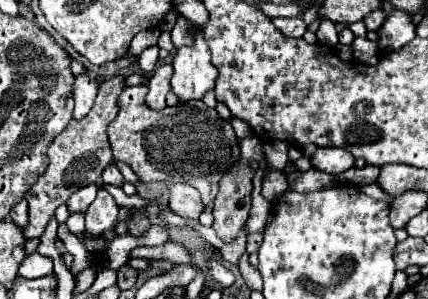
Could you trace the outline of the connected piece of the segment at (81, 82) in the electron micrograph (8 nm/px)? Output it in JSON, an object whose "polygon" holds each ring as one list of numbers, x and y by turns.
{"polygon":[[90,73,76,75,74,87,72,87,72,99,74,99,74,119,82,119,88,115,88,111,94,105,98,93,98,81,90,77]]}

